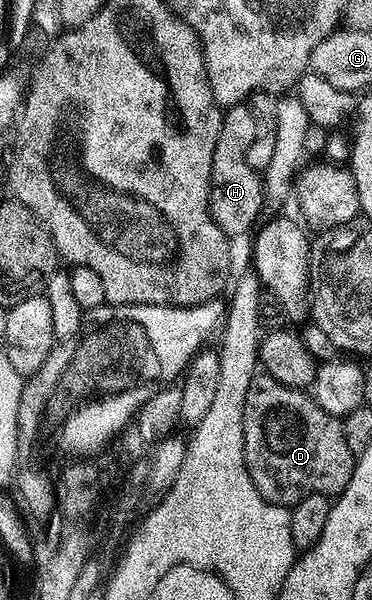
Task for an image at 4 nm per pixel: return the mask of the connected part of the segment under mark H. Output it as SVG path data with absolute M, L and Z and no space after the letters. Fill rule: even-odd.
M246 104L225 107L220 136L216 140L216 152L212 156L210 211L214 223L228 236L249 235L255 229L266 202L263 175L259 171L257 174L250 163L250 149L258 138L258 118L248 107Z

